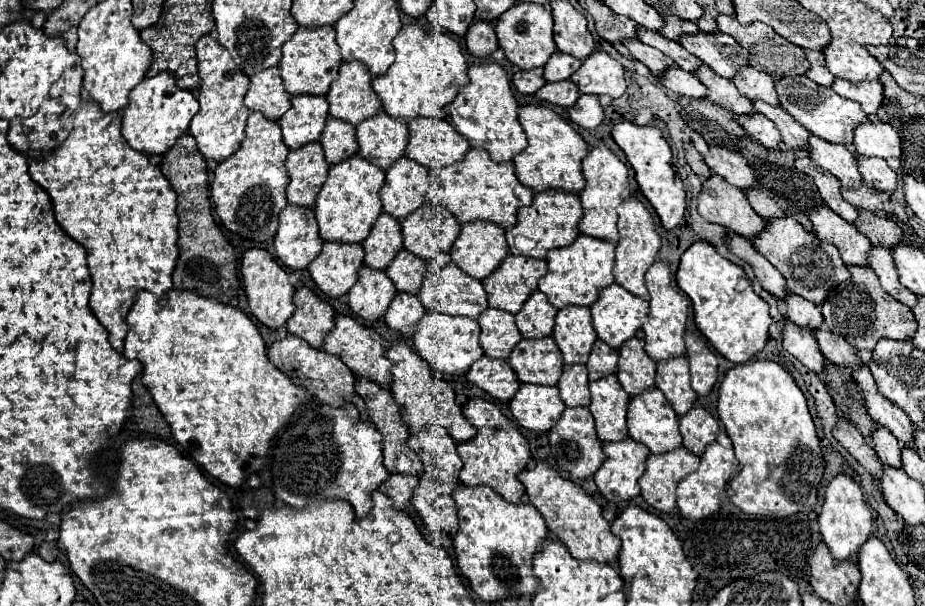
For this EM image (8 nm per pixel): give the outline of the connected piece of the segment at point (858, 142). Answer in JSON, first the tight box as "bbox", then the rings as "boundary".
{"bbox":[854,121,902,157],"boundary":[[[870,121],[862,123],[854,129],[854,143],[856,153],[868,155],[868,157],[900,157],[902,155],[902,143],[898,131],[882,121]]]}

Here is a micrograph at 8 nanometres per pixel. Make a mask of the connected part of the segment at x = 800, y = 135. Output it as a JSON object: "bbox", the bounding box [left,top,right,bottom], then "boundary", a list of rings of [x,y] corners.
{"bbox":[752,101,810,151],"boundary":[[[752,101],[754,109],[762,115],[766,115],[778,129],[780,129],[780,135],[782,135],[782,141],[786,145],[790,145],[794,151],[802,151],[804,145],[806,145],[806,137],[810,135],[806,127],[798,125],[782,107],[772,107],[764,101]]]}

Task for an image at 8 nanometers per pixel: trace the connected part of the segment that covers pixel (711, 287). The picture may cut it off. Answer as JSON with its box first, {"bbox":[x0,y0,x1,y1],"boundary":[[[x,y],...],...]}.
{"bbox":[676,241,772,365],"boundary":[[[696,241],[682,255],[676,271],[678,287],[692,299],[696,327],[714,345],[714,349],[734,365],[750,361],[764,349],[768,341],[768,327],[772,323],[768,303],[758,297],[752,287],[742,293],[736,291],[736,283],[742,277],[746,277],[744,269],[720,257],[718,251],[706,241]]]}

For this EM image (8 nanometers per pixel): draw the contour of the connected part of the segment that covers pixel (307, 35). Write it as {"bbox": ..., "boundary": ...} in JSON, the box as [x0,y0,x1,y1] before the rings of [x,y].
{"bbox":[280,25,342,95],"boundary":[[[326,25],[318,29],[300,27],[290,41],[282,47],[280,75],[284,81],[284,89],[290,95],[326,95],[330,83],[338,77],[338,69],[342,65],[340,49],[336,43],[336,31]]]}

